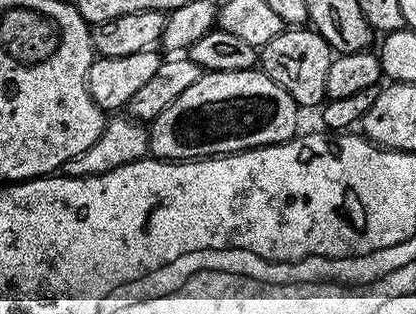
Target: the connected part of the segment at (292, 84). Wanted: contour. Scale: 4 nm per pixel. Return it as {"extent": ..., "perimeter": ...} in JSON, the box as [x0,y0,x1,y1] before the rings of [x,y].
{"extent":[260,27,332,110],"perimeter":[[[310,27],[283,28],[276,39],[260,49],[260,68],[267,73],[288,95],[292,95],[294,102],[303,110],[321,106],[327,100],[326,87],[328,85],[328,67],[332,60],[332,50],[328,42]]]}

